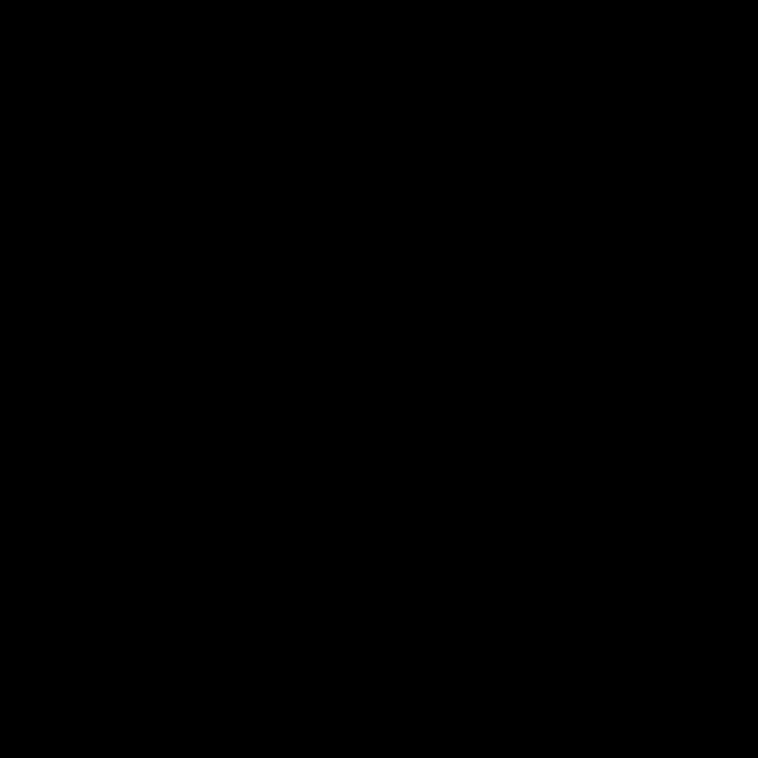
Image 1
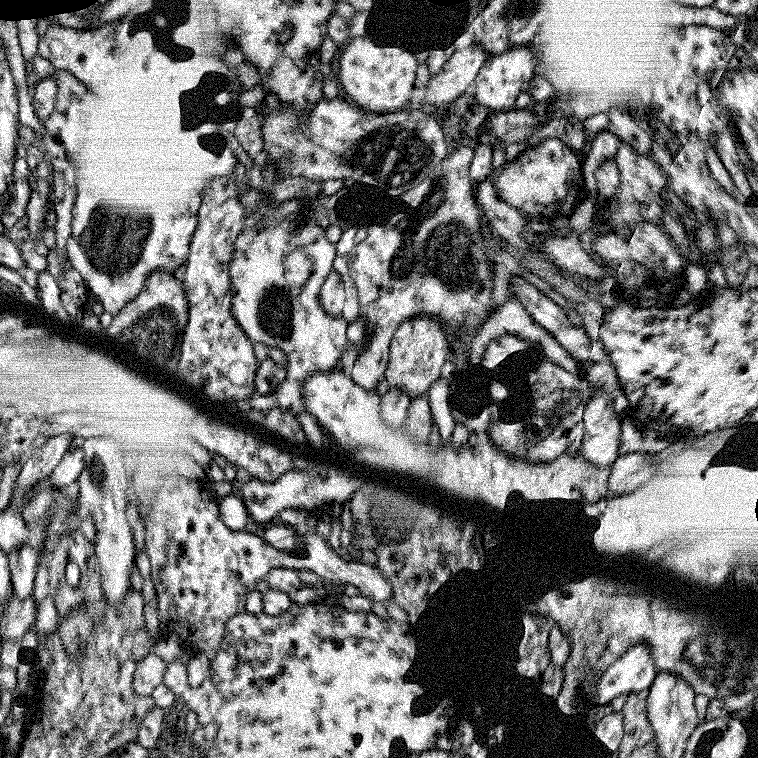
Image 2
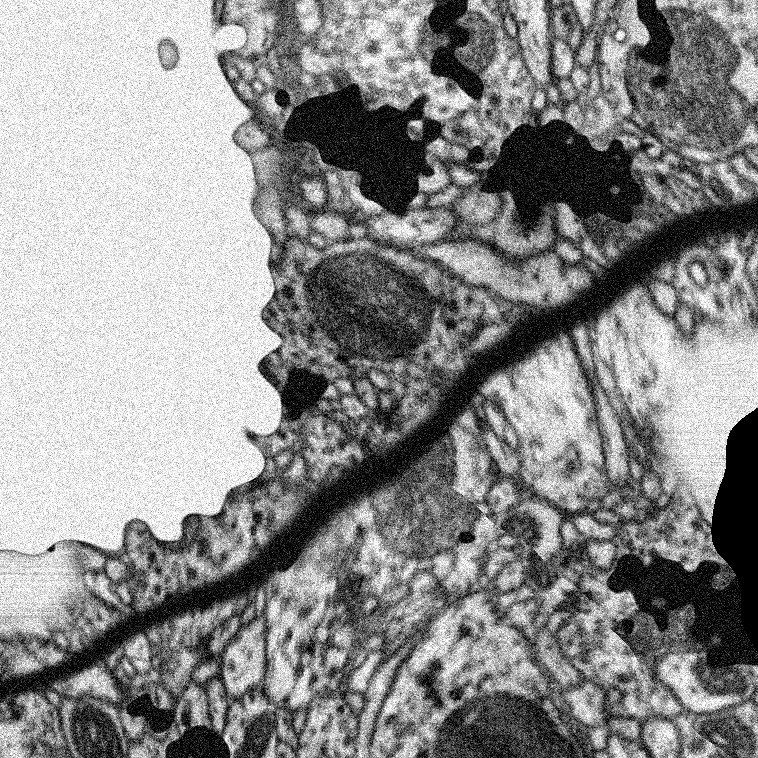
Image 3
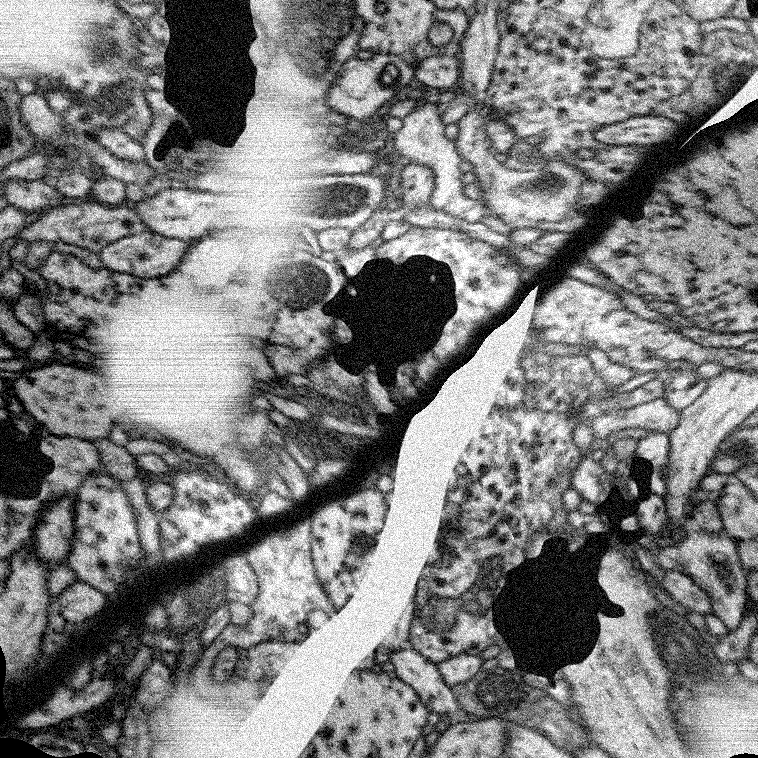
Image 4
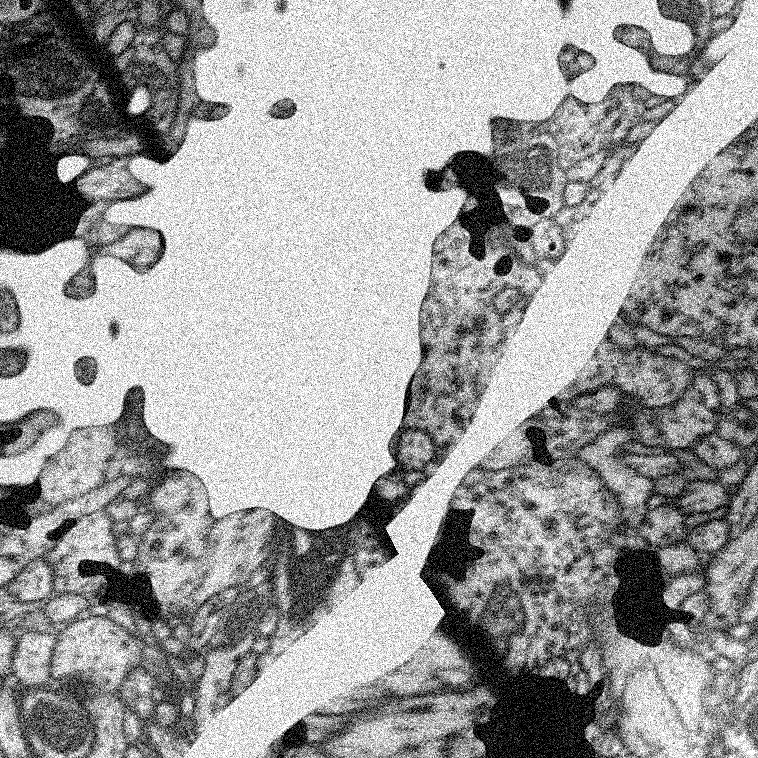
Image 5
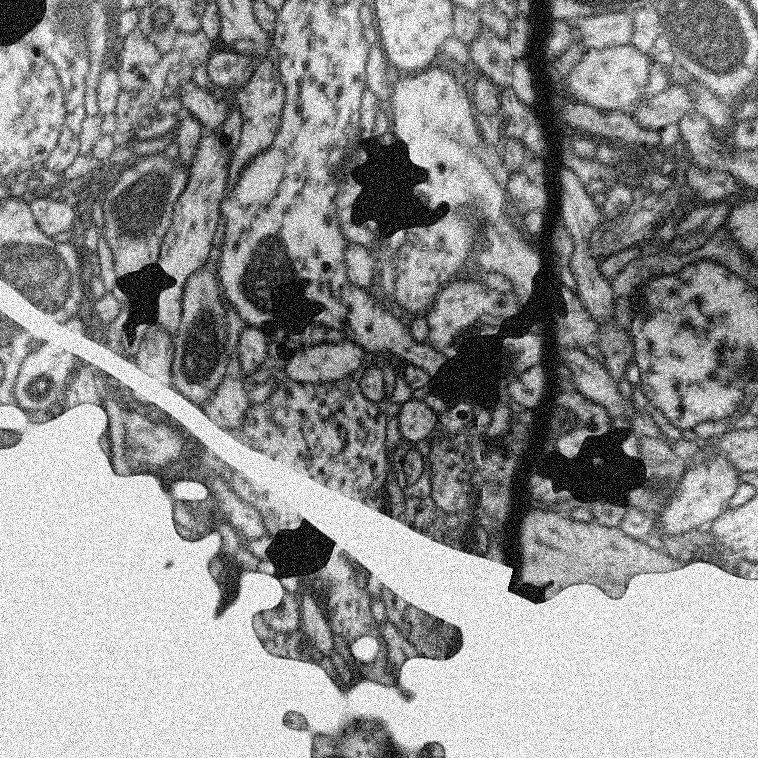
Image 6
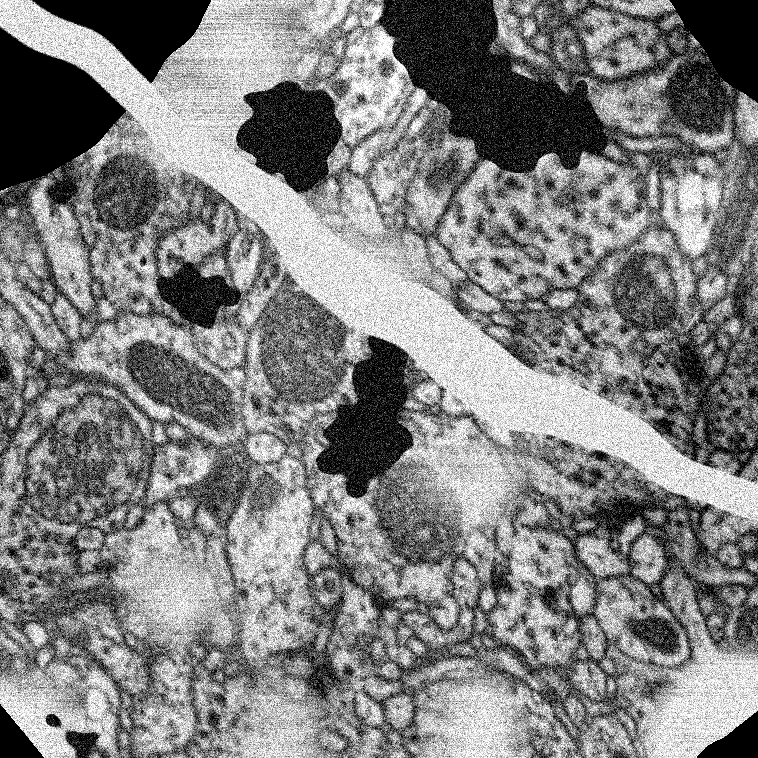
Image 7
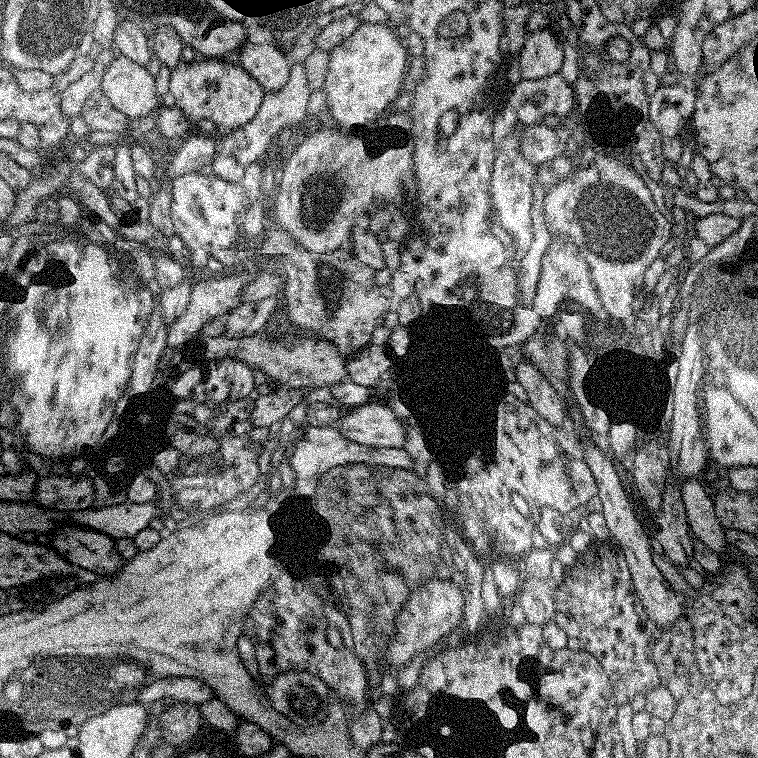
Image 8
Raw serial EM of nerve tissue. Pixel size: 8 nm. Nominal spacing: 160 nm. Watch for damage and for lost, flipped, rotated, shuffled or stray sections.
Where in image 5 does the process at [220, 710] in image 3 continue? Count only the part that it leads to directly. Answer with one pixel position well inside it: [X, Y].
[711, 535]

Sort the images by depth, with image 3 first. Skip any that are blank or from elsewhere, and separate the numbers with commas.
3, 7, 5, 4, 6, 8, 2

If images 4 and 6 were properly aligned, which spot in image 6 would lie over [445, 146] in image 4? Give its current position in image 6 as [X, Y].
[142, 459]

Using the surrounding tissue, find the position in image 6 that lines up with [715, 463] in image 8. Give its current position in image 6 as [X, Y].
[40, 408]

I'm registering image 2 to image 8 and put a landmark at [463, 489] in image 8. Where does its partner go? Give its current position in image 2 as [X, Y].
[343, 485]

